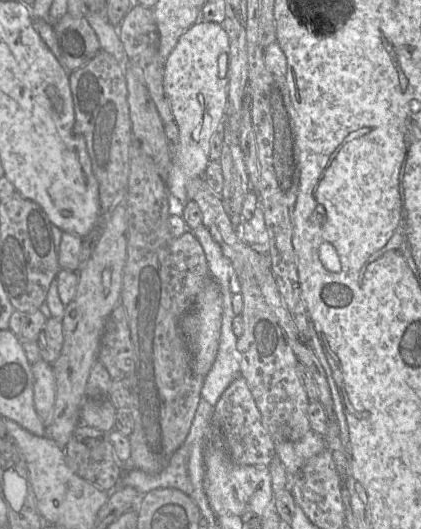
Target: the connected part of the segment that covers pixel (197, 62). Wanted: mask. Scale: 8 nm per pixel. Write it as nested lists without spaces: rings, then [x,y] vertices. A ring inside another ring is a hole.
[[[199,20],[186,30],[167,57],[164,65],[163,86],[169,99],[174,122],[179,129],[179,144],[173,153],[170,170],[165,181],[169,194],[185,204],[189,198],[186,182],[204,176],[210,161],[210,140],[213,134],[222,128],[225,121],[225,109],[228,101],[228,73],[224,78],[218,76],[219,65],[227,65],[230,52],[230,39],[222,25]]]

